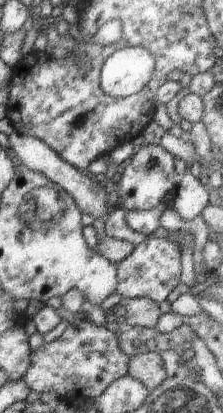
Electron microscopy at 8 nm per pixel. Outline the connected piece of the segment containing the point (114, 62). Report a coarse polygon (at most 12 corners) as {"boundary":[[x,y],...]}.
{"boundary":[[118,49],[102,65],[102,90],[118,98],[150,82],[154,55]]}

